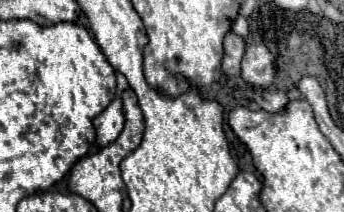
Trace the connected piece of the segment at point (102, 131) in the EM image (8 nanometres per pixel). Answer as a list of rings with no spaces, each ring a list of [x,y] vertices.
[[[115,97],[111,101],[111,105],[101,115],[97,115],[95,121],[93,121],[93,127],[95,127],[95,133],[97,133],[95,145],[105,147],[105,145],[113,143],[117,139],[117,135],[121,133],[123,123],[125,123],[125,117],[123,117],[123,111],[121,111],[121,99]]]

